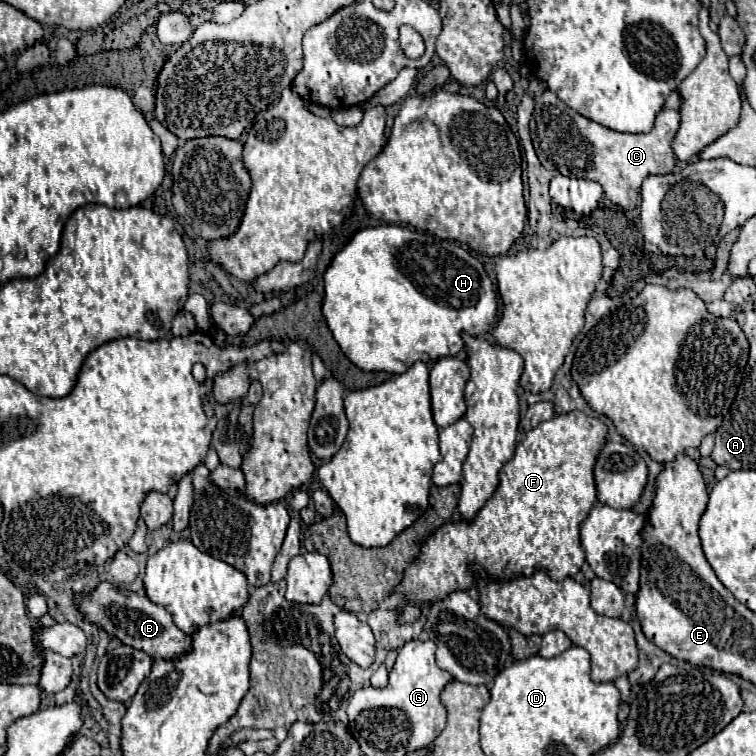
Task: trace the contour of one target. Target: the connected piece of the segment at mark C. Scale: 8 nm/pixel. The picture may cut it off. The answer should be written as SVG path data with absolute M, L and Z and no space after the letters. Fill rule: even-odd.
M545 92L535 102L533 126L531 126L533 146L543 164L549 160L561 172L565 166L569 174L575 178L587 178L599 182L605 196L623 210L633 210L637 206L643 178L647 178L649 174L673 172L675 154L671 150L671 142L675 130L679 130L679 110L663 108L661 114L657 116L653 130L647 134L623 134L581 116L579 112L571 110L565 102L561 102L553 92ZM587 142L593 148L593 154L589 158L589 168L587 168Z

